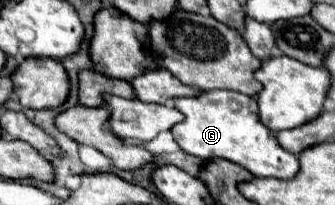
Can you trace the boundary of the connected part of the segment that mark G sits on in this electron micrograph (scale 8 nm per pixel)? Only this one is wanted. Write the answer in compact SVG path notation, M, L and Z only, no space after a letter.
M213 90L201 92L201 96L177 98L173 106L185 114L185 120L171 128L175 142L183 152L199 156L201 160L225 158L231 160L253 176L263 178L293 178L299 170L299 160L295 154L289 154L279 146L275 134L265 128L257 114L257 102L253 96L231 92L231 90Z

